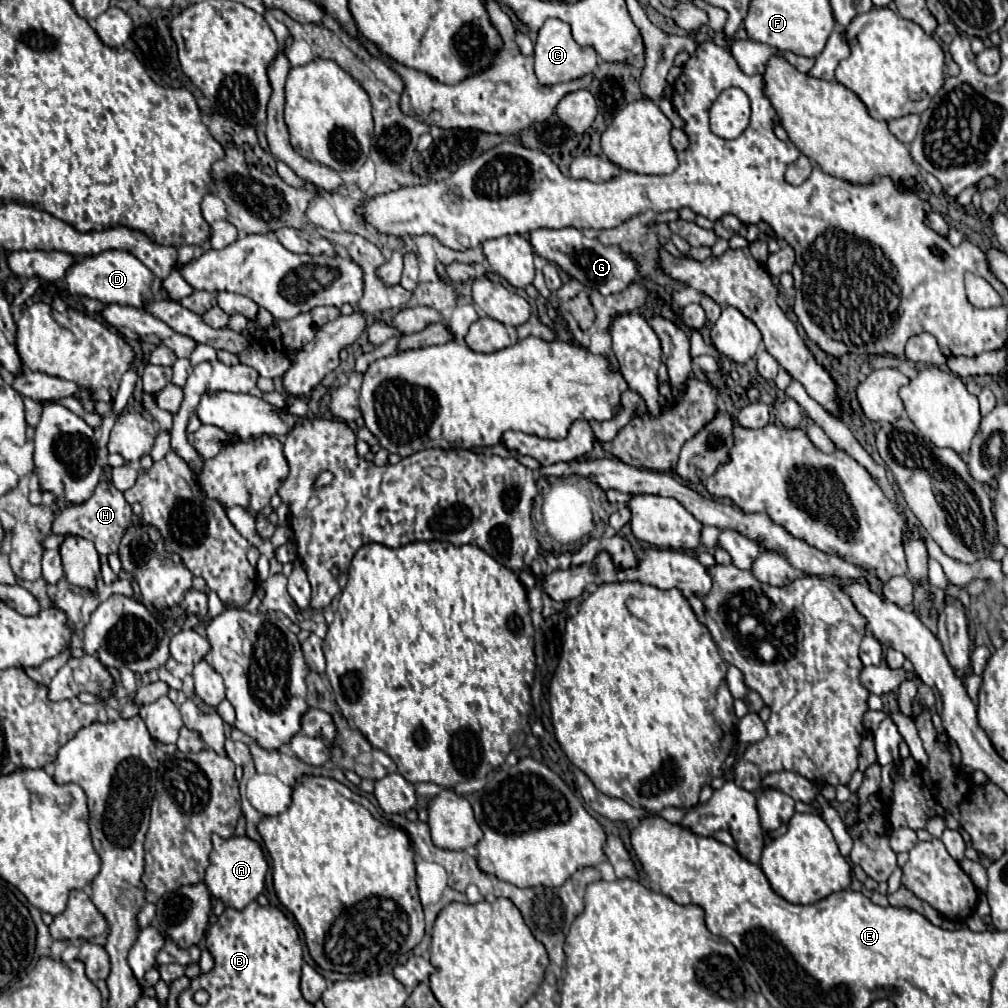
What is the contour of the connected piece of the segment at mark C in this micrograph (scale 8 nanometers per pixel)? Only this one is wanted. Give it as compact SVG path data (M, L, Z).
M550 18L544 22L544 26L538 32L538 40L534 44L534 72L544 86L560 84L560 82L570 82L576 78L582 78L598 66L598 54L590 46L580 46L572 34L566 22Z

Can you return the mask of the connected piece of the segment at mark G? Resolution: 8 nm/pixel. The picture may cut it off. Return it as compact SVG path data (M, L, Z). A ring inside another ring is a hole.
M576 228L530 232L530 244L536 254L558 264L568 276L580 280L588 288L596 288L604 296L622 292L626 288L626 272L632 272L638 266L638 262L632 256L626 256L620 246L604 246L598 238L588 238Z

